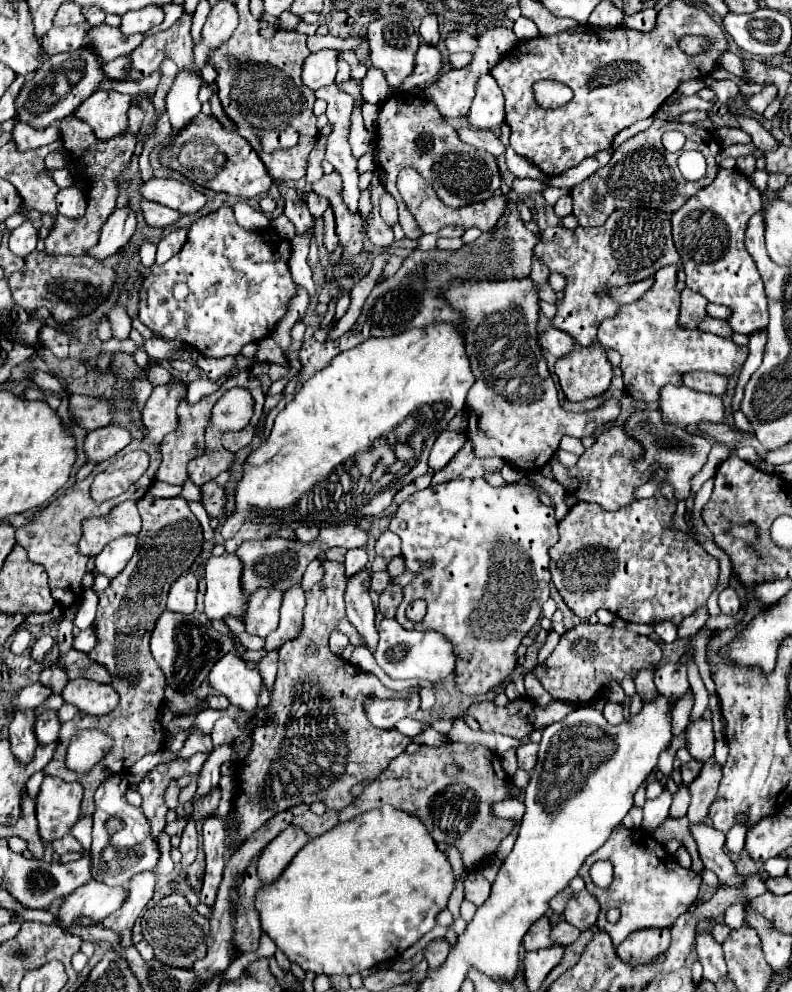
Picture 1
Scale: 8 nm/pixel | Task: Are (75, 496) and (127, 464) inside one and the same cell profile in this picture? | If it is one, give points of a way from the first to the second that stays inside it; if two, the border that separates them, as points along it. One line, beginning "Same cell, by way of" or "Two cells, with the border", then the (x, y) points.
Two cells, with the border (115, 458), (106, 471), (102, 471), (102, 473), (98, 473), (94, 477), (92, 485), (90, 485), (90, 497), (96, 503), (103, 503), (127, 494)

